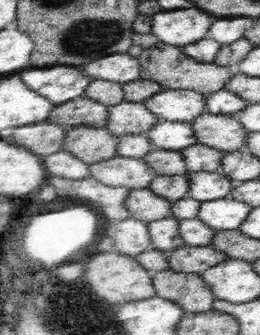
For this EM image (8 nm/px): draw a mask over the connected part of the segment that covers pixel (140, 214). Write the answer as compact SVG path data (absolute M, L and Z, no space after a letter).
M150 188L133 189L125 207L129 209L129 218L151 223L171 217L173 201Z

